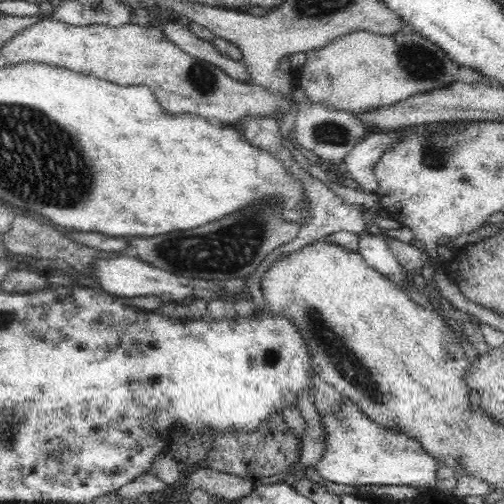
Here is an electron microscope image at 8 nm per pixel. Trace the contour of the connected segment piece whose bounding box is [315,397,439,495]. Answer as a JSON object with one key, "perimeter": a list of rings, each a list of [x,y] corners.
{"perimeter":[[[346,397],[337,413],[326,413],[320,419],[325,428],[327,447],[315,470],[323,480],[350,487],[413,486],[424,494],[439,494],[436,488],[438,461],[426,455],[412,437],[382,429]]]}

